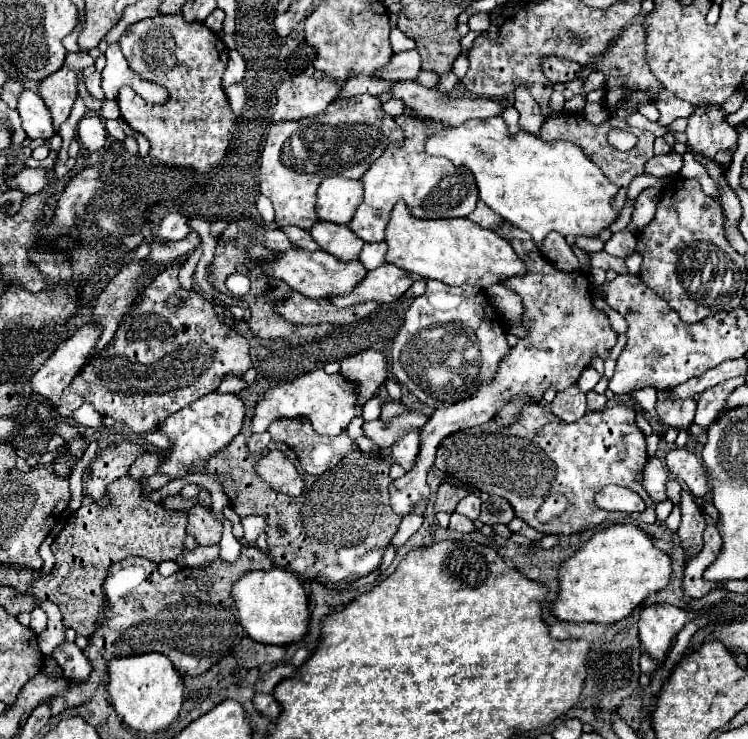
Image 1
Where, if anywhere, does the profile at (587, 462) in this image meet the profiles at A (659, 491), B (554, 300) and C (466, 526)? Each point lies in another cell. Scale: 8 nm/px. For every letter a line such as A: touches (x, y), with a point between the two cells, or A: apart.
A: touches (648, 494)
B: touches (454, 433)
C: apart

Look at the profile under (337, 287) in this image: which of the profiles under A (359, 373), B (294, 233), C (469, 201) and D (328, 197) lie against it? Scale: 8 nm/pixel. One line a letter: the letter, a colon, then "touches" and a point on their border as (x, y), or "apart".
A: apart
B: touches (309, 249)
C: apart
D: apart

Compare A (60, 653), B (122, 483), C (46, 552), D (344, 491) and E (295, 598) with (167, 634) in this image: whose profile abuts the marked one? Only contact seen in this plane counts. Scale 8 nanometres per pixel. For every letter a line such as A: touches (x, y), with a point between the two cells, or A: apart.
A: touches (89, 672)
B: touches (105, 579)
C: apart
D: touches (270, 558)
E: touches (252, 569)

